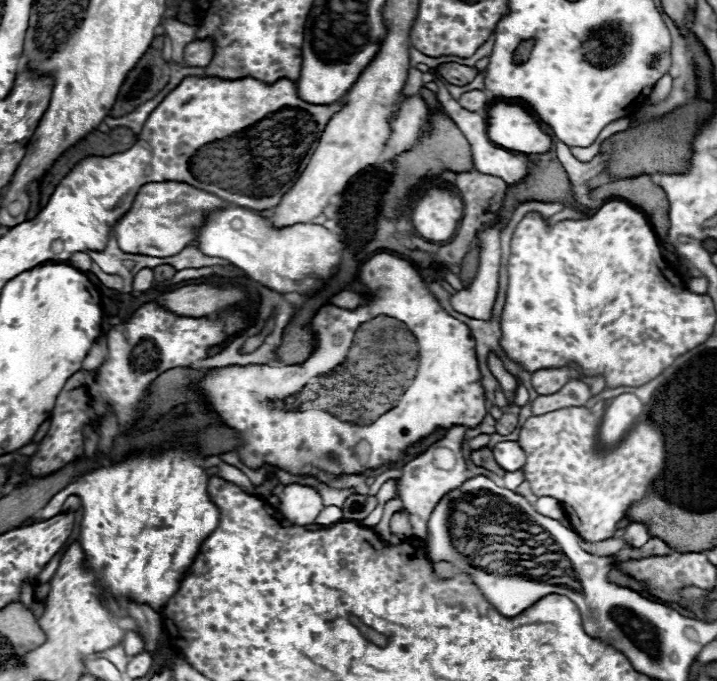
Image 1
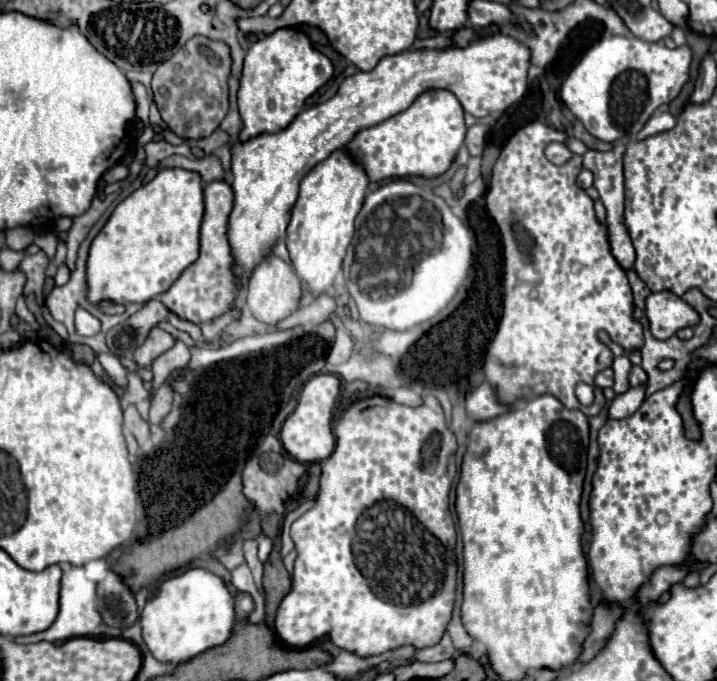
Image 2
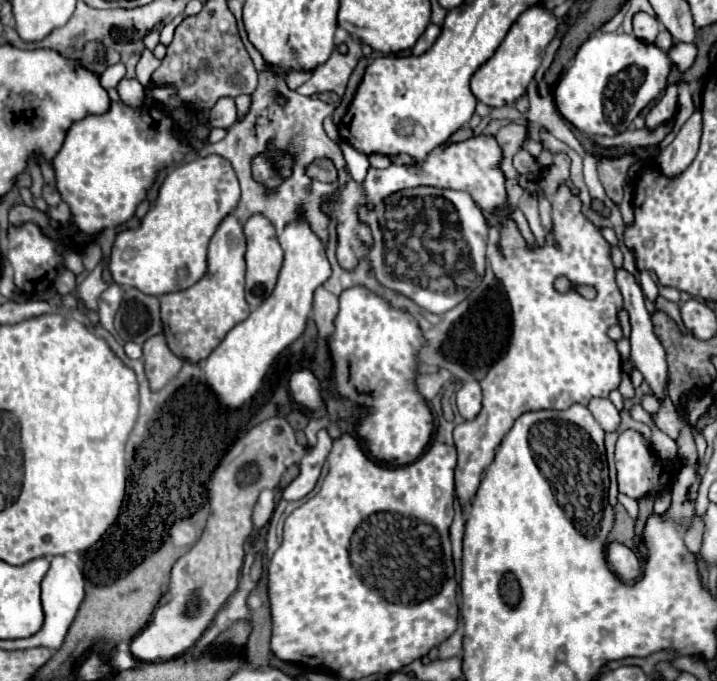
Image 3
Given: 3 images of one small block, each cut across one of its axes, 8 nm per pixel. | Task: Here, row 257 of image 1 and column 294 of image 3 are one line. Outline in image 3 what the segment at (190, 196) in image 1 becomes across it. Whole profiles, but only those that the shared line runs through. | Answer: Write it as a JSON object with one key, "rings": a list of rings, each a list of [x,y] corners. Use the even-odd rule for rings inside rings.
{"rings":[[[272,150],[272,158],[268,154],[256,154],[256,158],[252,158],[252,178],[256,178],[266,192],[274,192],[292,176],[294,162],[296,158],[292,158],[290,150]]]}

